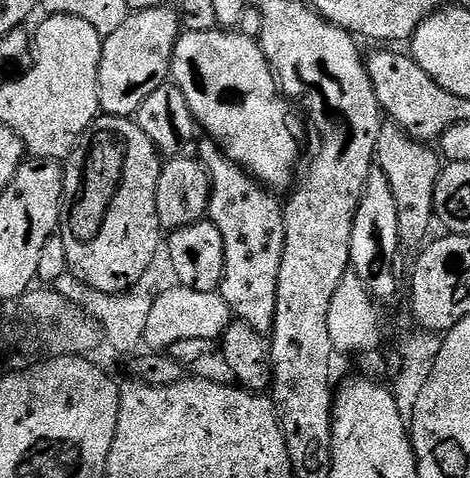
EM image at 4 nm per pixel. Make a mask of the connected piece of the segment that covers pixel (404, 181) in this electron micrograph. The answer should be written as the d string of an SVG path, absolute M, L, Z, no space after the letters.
M393 125L383 126L378 134L378 150L376 166L388 177L388 185L392 185L392 194L396 197L396 213L400 213L400 237L403 244L421 244L430 231L430 222L435 222L434 190L440 174L440 159L430 152L427 144L404 134Z

